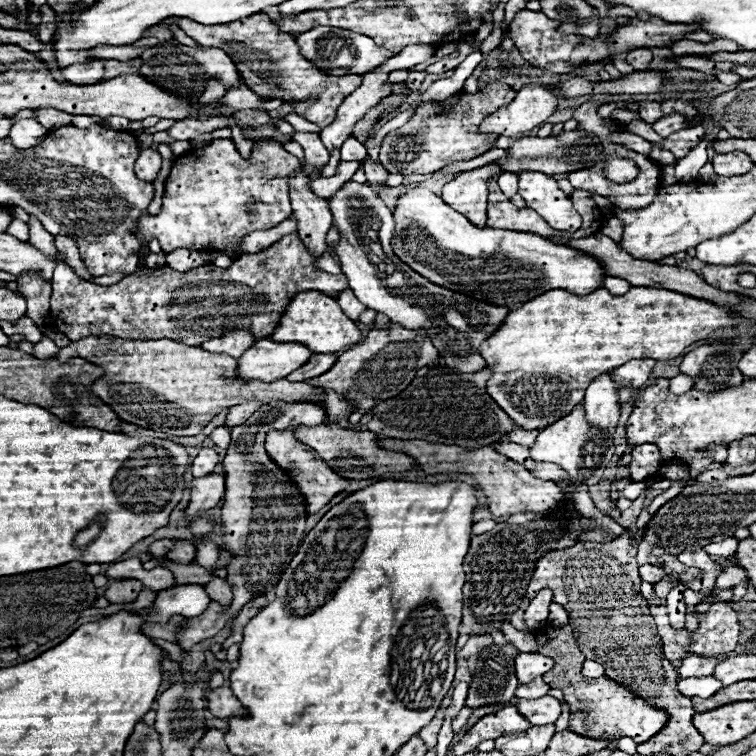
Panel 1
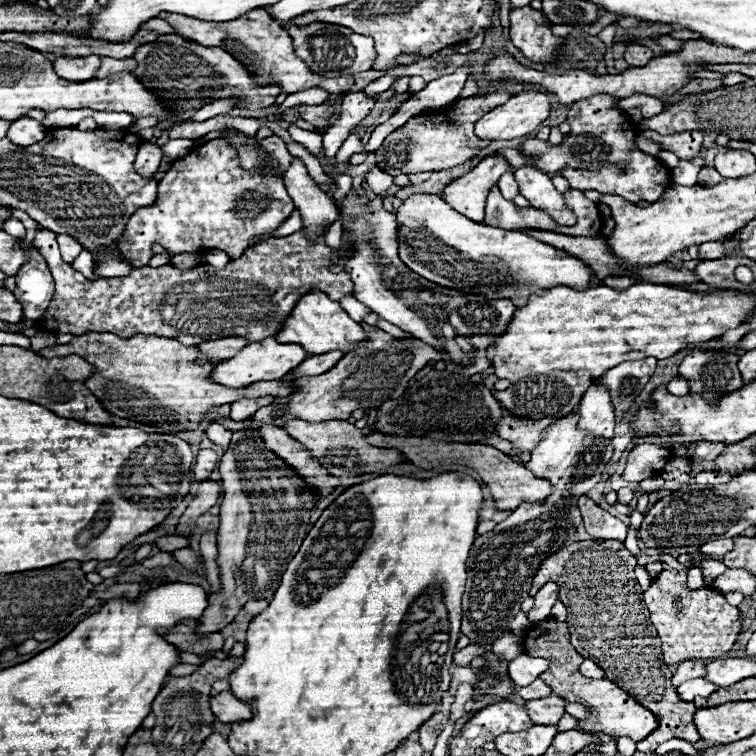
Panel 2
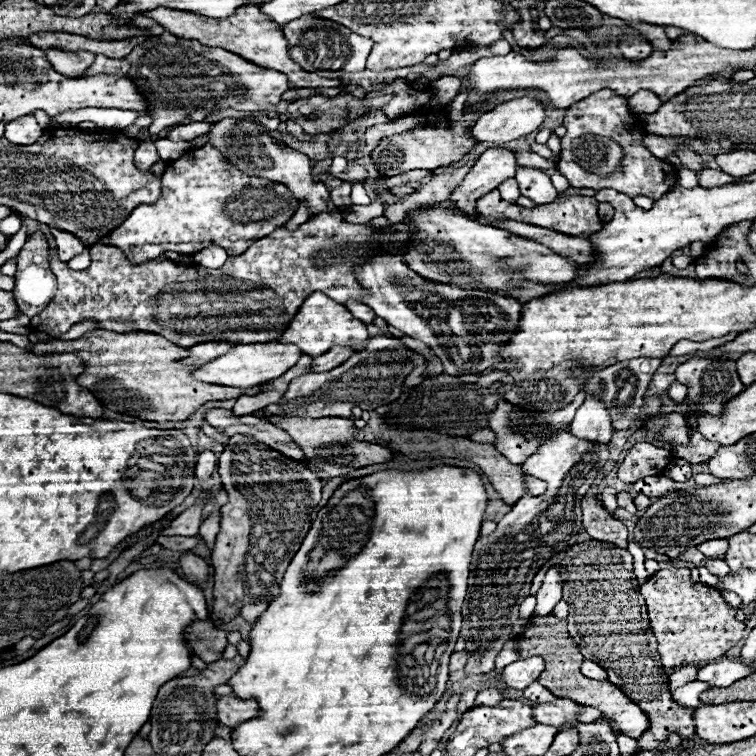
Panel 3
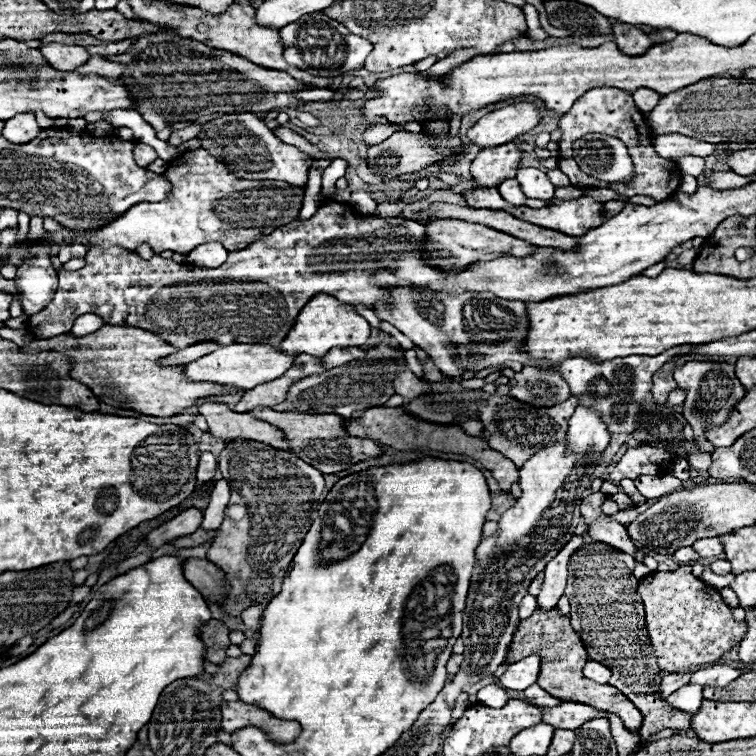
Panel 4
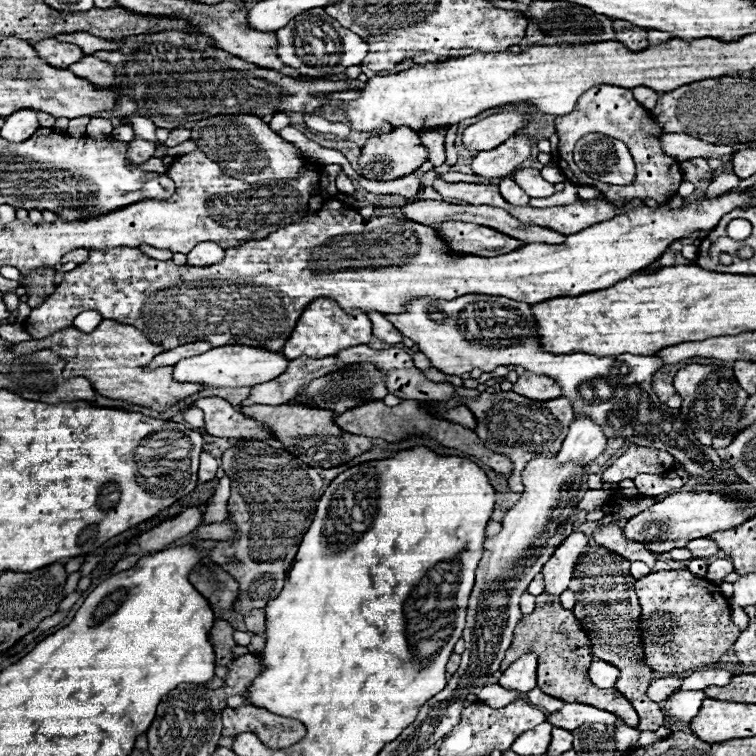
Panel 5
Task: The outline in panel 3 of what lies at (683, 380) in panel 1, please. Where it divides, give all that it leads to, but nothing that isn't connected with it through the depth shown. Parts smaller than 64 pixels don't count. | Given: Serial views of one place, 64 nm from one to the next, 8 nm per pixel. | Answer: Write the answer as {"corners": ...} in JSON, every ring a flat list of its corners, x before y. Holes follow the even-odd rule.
{"corners":[[674,382,674,384,670,386,670,390,668,390,668,396,670,396,670,400,674,400,674,402,684,402,684,400,686,400,686,394,688,394,688,388,686,388,684,384,680,384,680,382]]}

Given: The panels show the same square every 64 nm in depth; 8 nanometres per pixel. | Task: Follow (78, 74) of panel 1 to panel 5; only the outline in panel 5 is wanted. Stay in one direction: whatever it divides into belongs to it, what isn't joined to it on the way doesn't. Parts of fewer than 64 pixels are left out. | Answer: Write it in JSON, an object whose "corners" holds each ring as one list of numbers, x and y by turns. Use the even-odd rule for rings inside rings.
{"corners":[[42,38,42,40,34,42,32,46,44,62,48,62,56,68,68,68,70,64,78,62,84,56,84,52,78,46,58,42,56,38]]}

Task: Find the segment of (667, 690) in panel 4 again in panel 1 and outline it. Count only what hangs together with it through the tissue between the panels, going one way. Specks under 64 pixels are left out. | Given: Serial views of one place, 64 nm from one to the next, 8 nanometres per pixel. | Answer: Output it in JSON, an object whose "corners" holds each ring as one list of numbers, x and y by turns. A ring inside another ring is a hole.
{"corners":[[688,656,682,660,682,666,678,668,678,680,684,678,702,678,710,676,714,672,714,666,720,662,720,658,704,658,704,656]]}

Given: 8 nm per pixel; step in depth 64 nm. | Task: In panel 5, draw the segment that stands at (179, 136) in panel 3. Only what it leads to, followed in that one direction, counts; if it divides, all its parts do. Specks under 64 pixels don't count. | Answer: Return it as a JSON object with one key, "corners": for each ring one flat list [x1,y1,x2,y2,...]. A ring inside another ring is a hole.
{"corners":[[174,128,172,132,170,132,170,136,168,136,168,140,164,142,164,146,176,146,176,144,180,144,180,142,186,142,190,138,190,130,186,130,186,128]]}

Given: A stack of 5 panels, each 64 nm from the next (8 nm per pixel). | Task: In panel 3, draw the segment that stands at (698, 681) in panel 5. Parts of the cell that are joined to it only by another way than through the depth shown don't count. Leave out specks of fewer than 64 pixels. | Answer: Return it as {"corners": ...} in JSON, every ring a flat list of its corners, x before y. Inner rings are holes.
{"corners":[[720,660,714,664,706,664,698,670,698,678,700,682,708,682,710,686,718,686,718,688,726,688,732,686,736,680,746,678,748,674,752,674,754,668,742,664,742,662,732,662,732,660]]}

